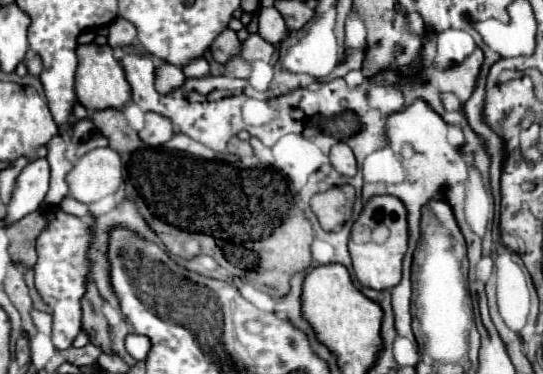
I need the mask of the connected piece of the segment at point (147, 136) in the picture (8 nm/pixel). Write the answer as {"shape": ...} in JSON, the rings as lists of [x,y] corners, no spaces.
{"shape":[[[145,113],[145,127],[139,131],[141,141],[145,141],[151,147],[167,143],[175,135],[173,123],[169,117],[163,117],[159,113]]]}

